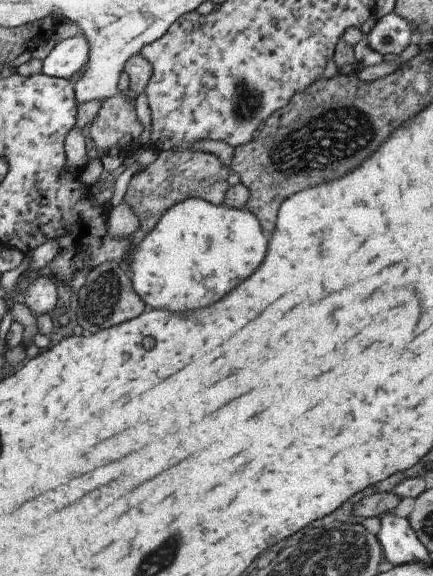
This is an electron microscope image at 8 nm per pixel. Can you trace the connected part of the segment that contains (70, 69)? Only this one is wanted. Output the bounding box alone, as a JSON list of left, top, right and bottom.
[40,33,88,80]

